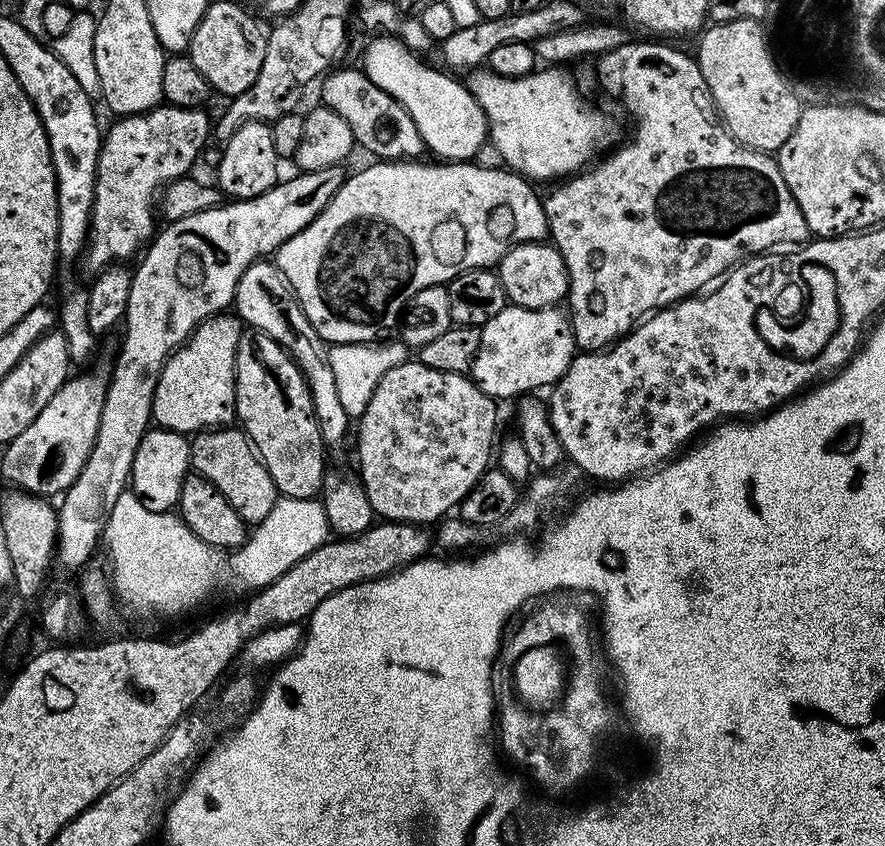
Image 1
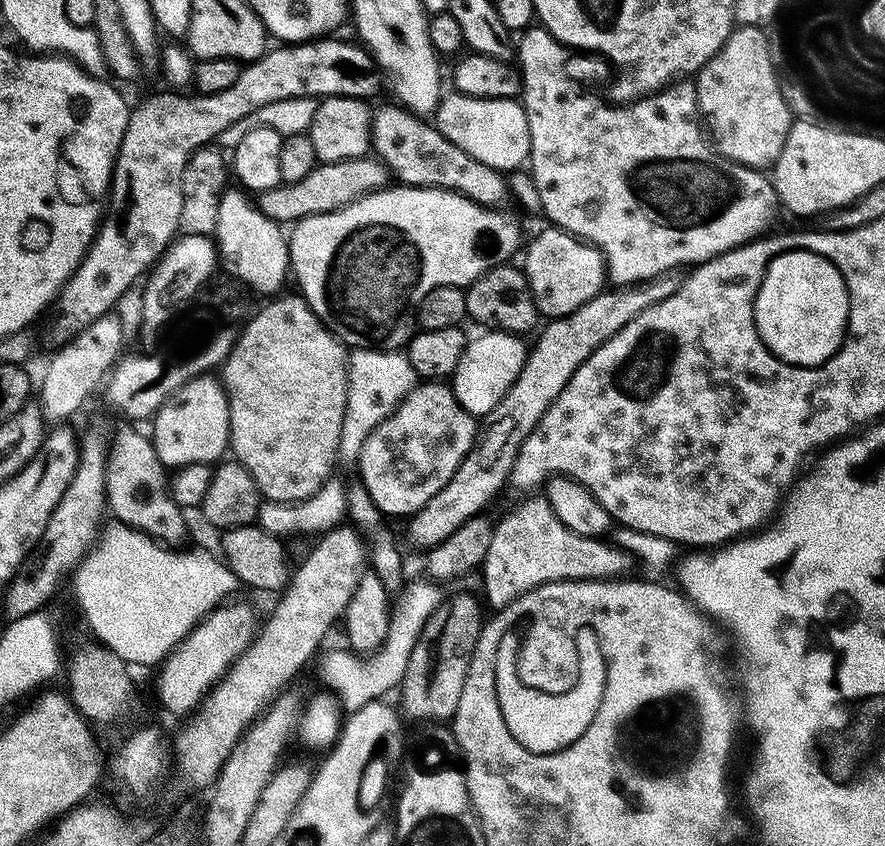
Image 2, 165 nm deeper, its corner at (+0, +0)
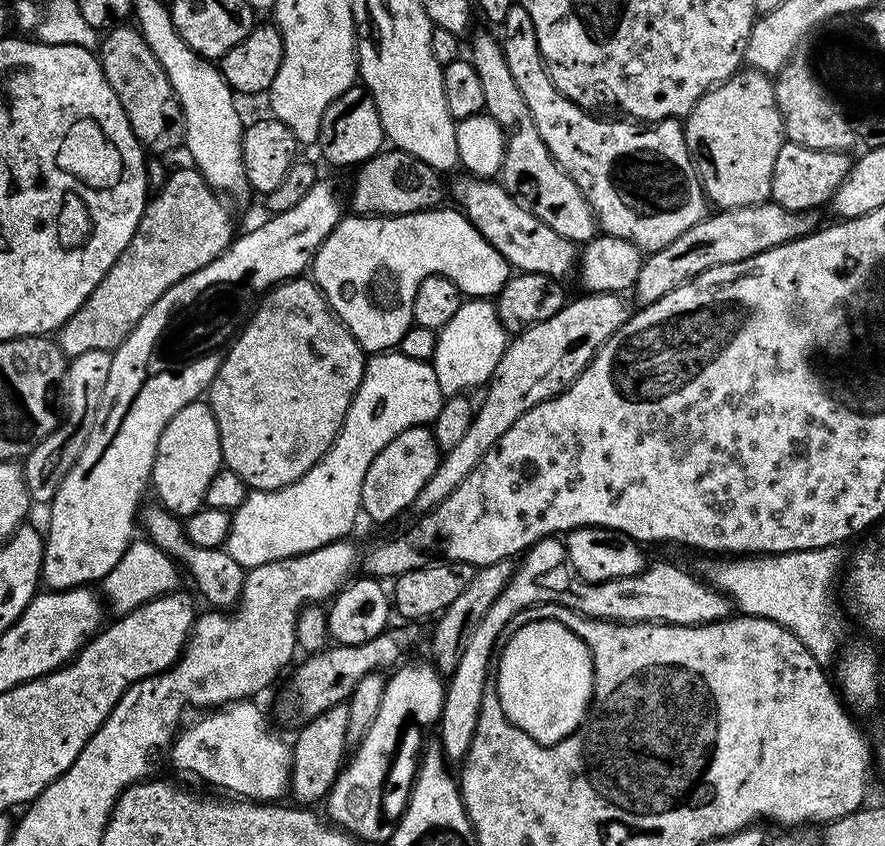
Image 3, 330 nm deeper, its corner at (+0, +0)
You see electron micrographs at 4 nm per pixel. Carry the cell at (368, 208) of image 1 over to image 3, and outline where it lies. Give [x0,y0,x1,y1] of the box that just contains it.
[310,206,510,354]

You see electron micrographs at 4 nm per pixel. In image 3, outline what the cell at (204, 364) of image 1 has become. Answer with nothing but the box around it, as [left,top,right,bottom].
[150,399,221,517]

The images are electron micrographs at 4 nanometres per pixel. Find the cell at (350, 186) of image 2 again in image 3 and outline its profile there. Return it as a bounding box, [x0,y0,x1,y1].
[351,146,446,216]

